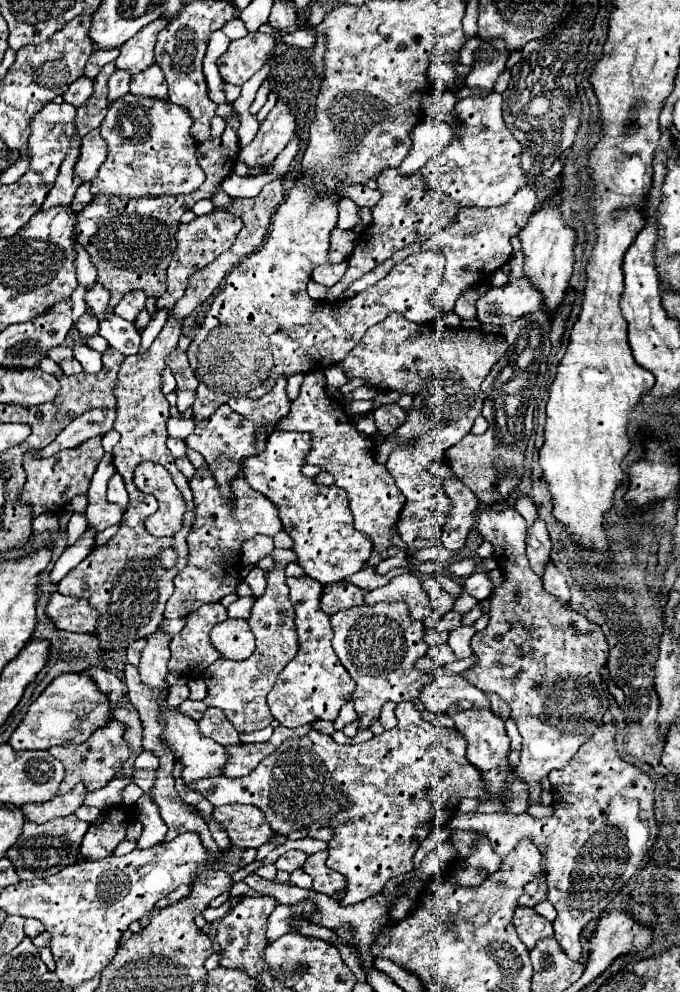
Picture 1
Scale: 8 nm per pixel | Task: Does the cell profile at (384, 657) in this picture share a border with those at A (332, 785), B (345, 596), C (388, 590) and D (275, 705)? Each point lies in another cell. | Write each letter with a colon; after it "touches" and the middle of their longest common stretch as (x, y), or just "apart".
A: touches (404, 700)
B: touches (346, 608)
C: touches (395, 602)
D: touches (340, 660)

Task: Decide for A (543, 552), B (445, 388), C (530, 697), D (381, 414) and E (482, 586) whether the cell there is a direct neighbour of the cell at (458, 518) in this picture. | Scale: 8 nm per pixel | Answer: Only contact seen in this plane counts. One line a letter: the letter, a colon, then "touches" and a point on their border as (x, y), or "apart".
A: apart
B: touches (447, 512)
C: touches (476, 511)
D: apart
E: apart

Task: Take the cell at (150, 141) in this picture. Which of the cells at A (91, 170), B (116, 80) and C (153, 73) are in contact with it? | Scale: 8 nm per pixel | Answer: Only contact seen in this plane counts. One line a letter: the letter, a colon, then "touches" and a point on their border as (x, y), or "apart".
A: touches (106, 153)
B: touches (119, 98)
C: touches (147, 96)

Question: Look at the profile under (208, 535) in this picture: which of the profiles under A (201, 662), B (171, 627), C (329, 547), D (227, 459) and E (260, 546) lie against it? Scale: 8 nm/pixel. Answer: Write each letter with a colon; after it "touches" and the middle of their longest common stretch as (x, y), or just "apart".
A: touches (199, 606)
B: touches (173, 618)
C: touches (265, 496)
D: touches (220, 491)
E: touches (248, 539)

